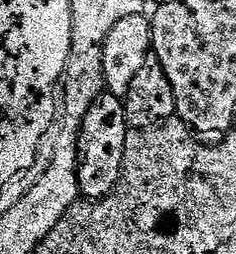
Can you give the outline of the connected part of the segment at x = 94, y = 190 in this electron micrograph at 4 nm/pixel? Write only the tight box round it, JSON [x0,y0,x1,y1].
[77,91,131,203]

